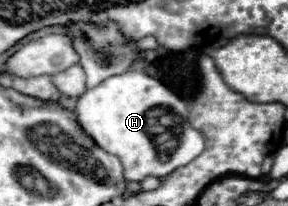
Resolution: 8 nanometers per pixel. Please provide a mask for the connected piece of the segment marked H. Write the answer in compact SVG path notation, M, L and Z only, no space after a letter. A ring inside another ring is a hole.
M143 70L117 74L103 80L95 88L89 88L83 96L79 96L75 112L81 128L105 152L121 160L127 180L141 182L147 176L163 178L175 168L189 164L205 148L201 132L191 128L189 120L169 120L187 118L187 102Z

